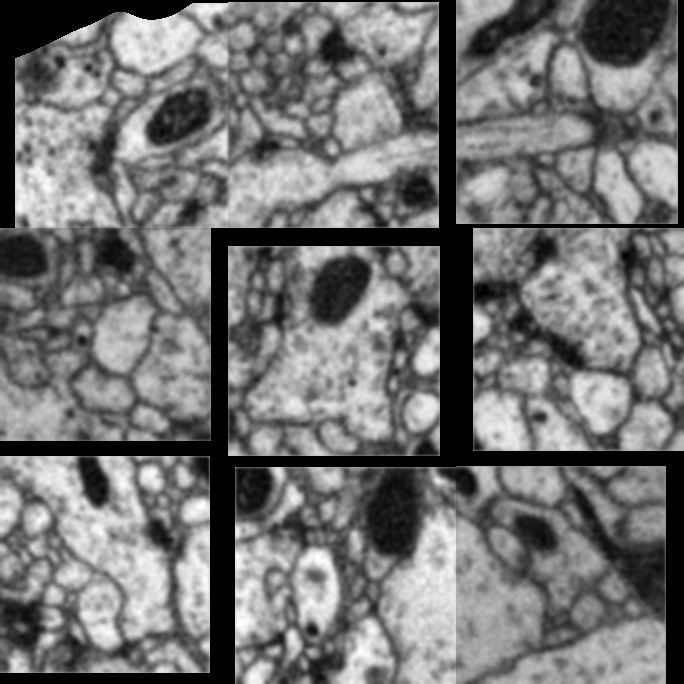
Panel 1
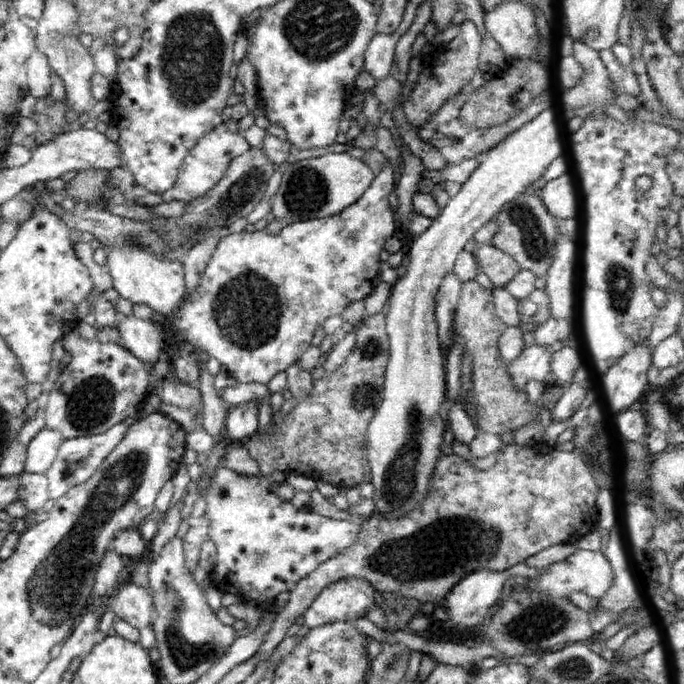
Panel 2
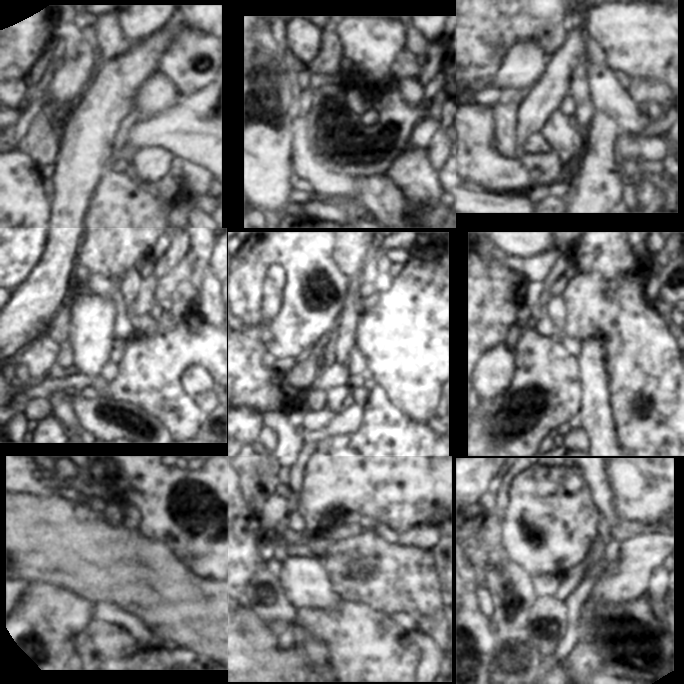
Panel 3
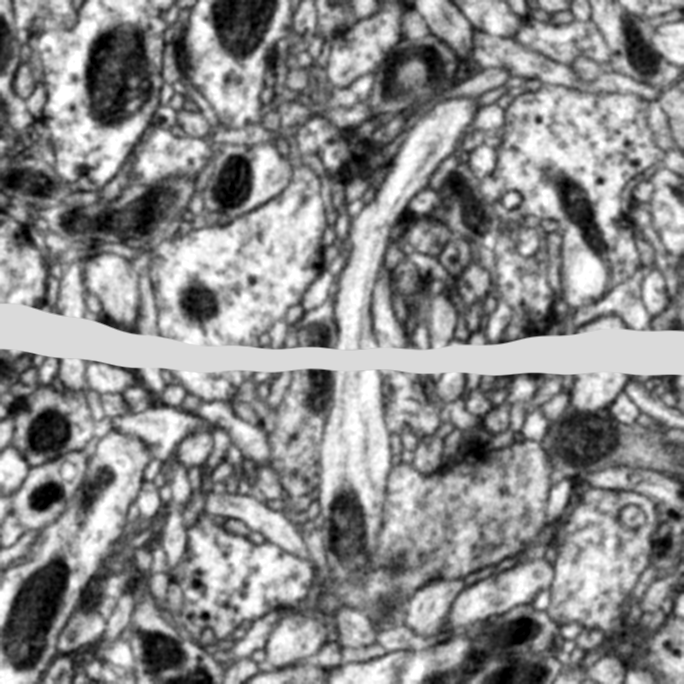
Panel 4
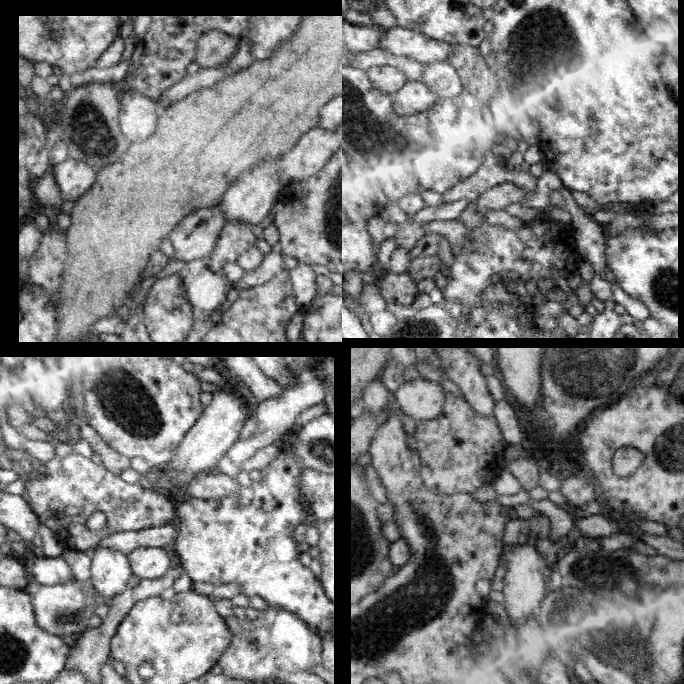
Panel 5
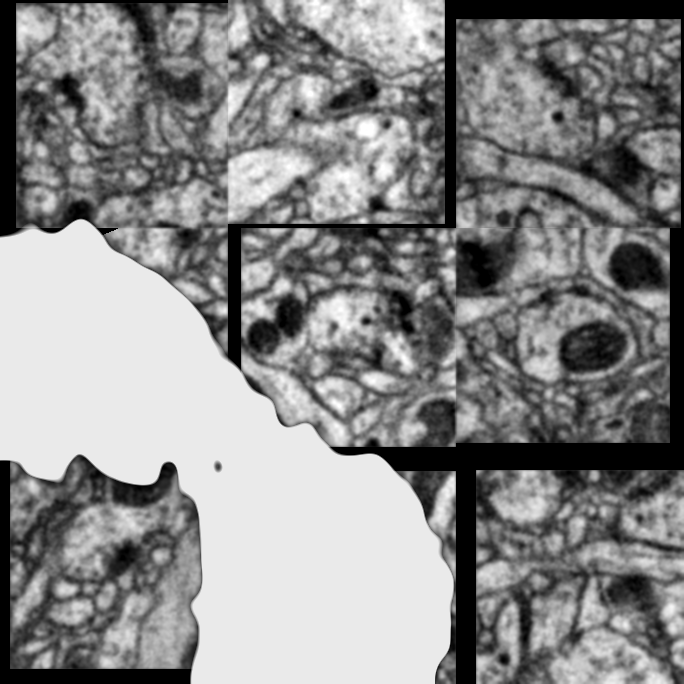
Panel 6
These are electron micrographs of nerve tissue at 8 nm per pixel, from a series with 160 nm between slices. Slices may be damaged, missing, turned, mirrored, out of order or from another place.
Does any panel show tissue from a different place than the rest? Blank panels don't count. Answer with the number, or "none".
1

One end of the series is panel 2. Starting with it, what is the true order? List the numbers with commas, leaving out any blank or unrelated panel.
2, 4, 6, 3, 5

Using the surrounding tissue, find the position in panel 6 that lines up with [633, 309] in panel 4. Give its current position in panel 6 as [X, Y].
[52, 590]

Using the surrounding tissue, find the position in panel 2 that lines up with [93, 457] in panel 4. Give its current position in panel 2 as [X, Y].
[139, 432]

